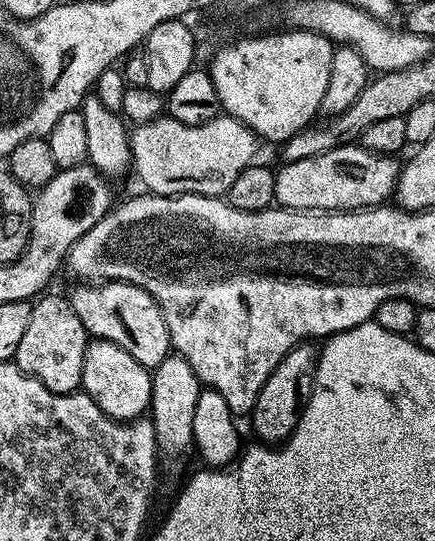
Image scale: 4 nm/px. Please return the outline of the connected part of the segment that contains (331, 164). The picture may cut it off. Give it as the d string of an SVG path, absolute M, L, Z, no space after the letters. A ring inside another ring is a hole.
M341 144L338 148L300 162L283 163L274 174L274 199L283 208L356 212L359 208L377 208L395 195L400 164L394 156L384 156L359 146Z

